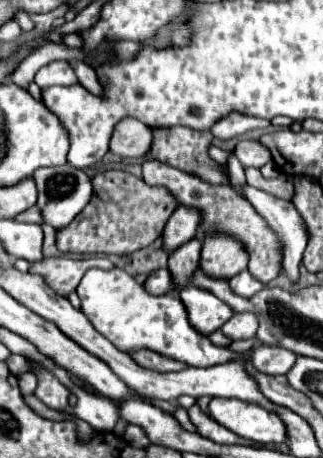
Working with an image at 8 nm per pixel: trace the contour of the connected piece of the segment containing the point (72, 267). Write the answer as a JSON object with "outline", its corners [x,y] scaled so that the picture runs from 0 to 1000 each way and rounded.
{"outline":[[[139,563],[127,572],[96,576],[90,594],[121,598],[158,633],[170,633],[183,646],[214,646],[232,638],[238,620],[251,616],[257,598],[276,585],[313,585],[313,590],[344,590],[350,572],[337,563],[263,563],[263,568],[232,568],[232,563]]]}

